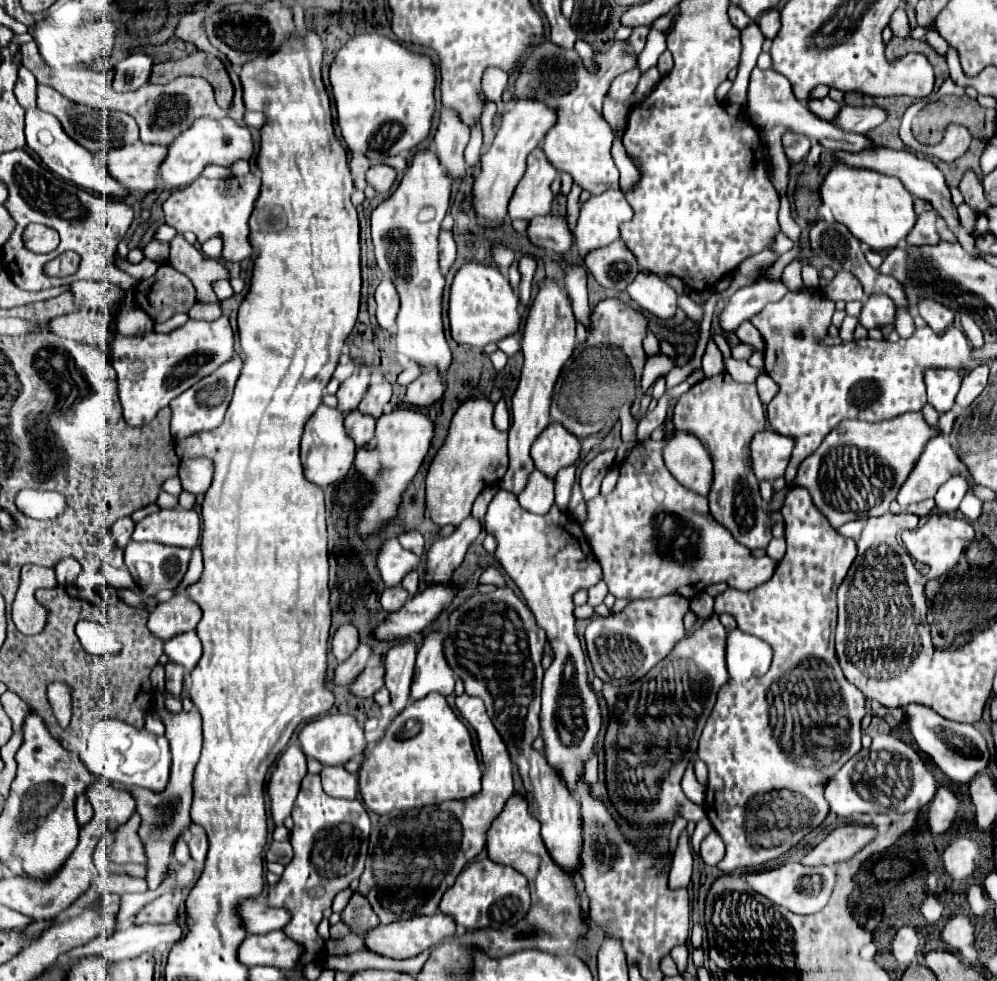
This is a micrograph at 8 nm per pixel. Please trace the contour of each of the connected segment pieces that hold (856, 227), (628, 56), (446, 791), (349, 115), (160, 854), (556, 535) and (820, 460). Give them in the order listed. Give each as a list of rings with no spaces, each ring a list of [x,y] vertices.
[[[835,165],[821,185],[821,199],[831,209],[835,221],[849,227],[849,231],[873,251],[893,249],[909,235],[917,221],[915,197],[903,187],[903,183],[897,177],[871,169]]]
[[[625,39],[615,41],[615,45],[609,51],[595,55],[595,61],[599,63],[599,71],[591,75],[585,69],[577,51],[565,51],[551,41],[545,41],[541,47],[533,49],[523,59],[519,75],[513,79],[513,93],[517,97],[535,95],[539,101],[557,109],[557,123],[555,127],[551,127],[541,147],[547,153],[549,161],[555,165],[555,169],[571,173],[573,181],[591,195],[603,193],[605,189],[620,188],[619,169],[615,167],[611,157],[613,129],[603,119],[601,105],[611,81],[617,75],[633,69],[637,65],[637,55],[633,53],[631,43]]]
[[[429,693],[427,697],[407,705],[405,711],[393,719],[383,739],[377,741],[377,745],[359,769],[359,789],[365,805],[379,815],[385,815],[389,811],[437,805],[441,801],[451,799],[469,799],[481,791],[481,767],[473,749],[471,733],[465,727],[465,723],[453,713],[443,695]]]
[[[357,35],[347,41],[331,65],[331,85],[339,115],[339,127],[351,153],[363,153],[369,159],[385,159],[413,149],[431,133],[435,113],[435,65],[429,55],[407,49],[405,45],[381,35]]]
[[[165,707],[157,711],[159,719],[165,725],[165,737],[169,741],[171,747],[171,755],[173,755],[173,765],[171,765],[171,779],[169,785],[163,793],[151,793],[149,789],[141,789],[135,785],[113,785],[109,781],[105,781],[111,787],[117,787],[121,791],[129,791],[135,801],[137,801],[137,811],[143,819],[141,827],[139,827],[139,837],[145,843],[145,853],[147,853],[147,885],[149,889],[157,889],[167,865],[169,865],[169,857],[173,853],[173,845],[175,839],[179,835],[185,833],[185,829],[189,829],[191,819],[189,819],[189,809],[191,809],[191,779],[193,779],[193,769],[199,761],[199,753],[201,753],[201,715],[197,709],[181,711],[181,713],[169,713]]]
[[[499,489],[487,507],[485,529],[497,537],[495,555],[499,563],[521,589],[537,623],[547,631],[555,659],[543,679],[541,737],[545,739],[549,763],[557,767],[565,783],[575,789],[577,779],[583,775],[581,761],[591,755],[595,737],[601,729],[601,707],[587,679],[585,655],[575,631],[573,595],[579,589],[599,583],[603,577],[601,567],[585,541],[581,525],[573,521],[571,515],[561,513],[557,505],[541,517],[525,511],[513,493]]]
[[[903,413],[883,423],[843,421],[823,439],[821,447],[799,465],[795,485],[809,489],[815,507],[833,527],[855,519],[881,517],[889,511],[905,477],[909,477],[909,469],[917,463],[921,449],[937,435],[939,429],[931,427],[923,419],[923,413]]]

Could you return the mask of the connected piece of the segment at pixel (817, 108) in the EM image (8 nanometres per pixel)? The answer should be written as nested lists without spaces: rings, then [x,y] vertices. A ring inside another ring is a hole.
[[[823,97],[823,99],[807,101],[807,105],[809,105],[809,109],[811,109],[815,115],[819,115],[821,119],[833,119],[833,117],[837,117],[839,109],[841,109],[845,103],[837,103],[837,101],[833,101],[831,97]]]

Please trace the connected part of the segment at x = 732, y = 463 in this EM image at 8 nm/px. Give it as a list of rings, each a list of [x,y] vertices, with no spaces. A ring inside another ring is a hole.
[[[729,373],[707,377],[683,393],[673,411],[673,423],[679,431],[693,433],[707,449],[713,461],[715,479],[709,495],[711,515],[727,527],[733,537],[749,549],[765,549],[771,541],[773,521],[763,509],[759,495],[759,481],[749,461],[749,441],[755,433],[765,429],[765,407],[759,399],[757,387],[751,383],[737,383]],[[739,481],[739,509],[735,509],[735,485]]]

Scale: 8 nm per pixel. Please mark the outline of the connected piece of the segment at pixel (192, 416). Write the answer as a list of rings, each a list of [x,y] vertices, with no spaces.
[[[231,359],[229,363],[221,365],[215,373],[207,375],[197,385],[193,385],[191,389],[187,389],[185,393],[181,393],[179,397],[171,401],[169,405],[171,407],[171,435],[175,441],[187,439],[189,435],[199,433],[199,431],[217,429],[223,423],[225,411],[233,397],[233,387],[239,377],[239,371],[241,371],[241,359]]]

